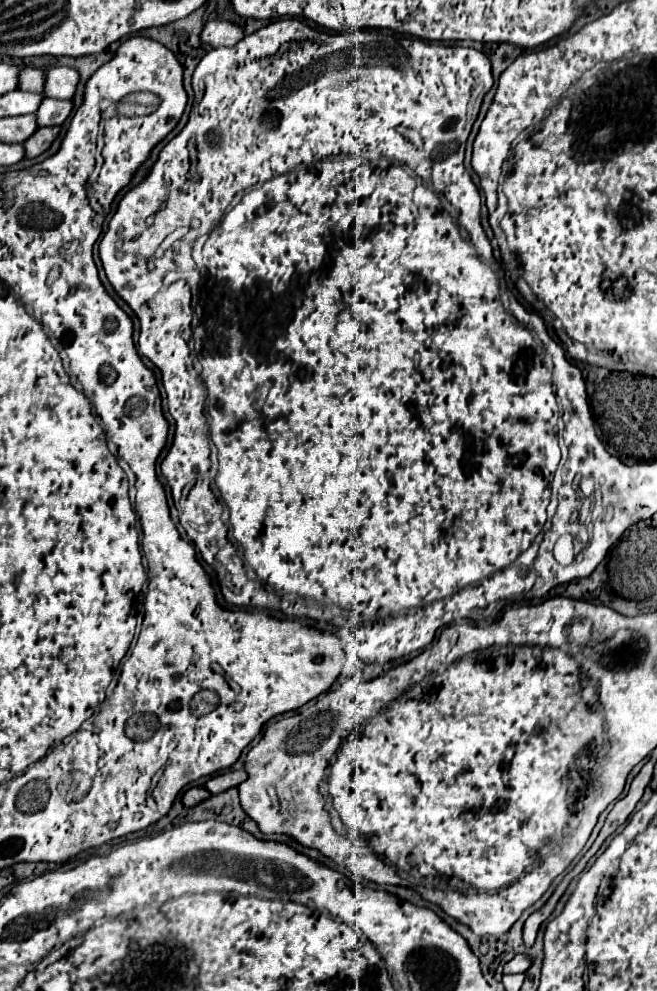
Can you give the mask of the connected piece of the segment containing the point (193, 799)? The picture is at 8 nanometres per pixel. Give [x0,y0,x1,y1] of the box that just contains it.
[182,787,210,807]

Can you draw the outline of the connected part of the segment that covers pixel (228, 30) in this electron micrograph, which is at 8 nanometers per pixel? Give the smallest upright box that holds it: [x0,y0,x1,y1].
[200,21,244,47]

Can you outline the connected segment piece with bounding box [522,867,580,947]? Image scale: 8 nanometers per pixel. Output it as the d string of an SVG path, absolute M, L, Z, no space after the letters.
M576 867L574 871L570 871L570 873L562 879L562 883L556 887L554 895L552 895L552 897L550 897L538 911L534 911L534 913L526 919L526 923L524 923L524 931L522 931L522 939L524 939L524 945L526 945L526 947L532 947L532 945L534 945L534 939L536 939L536 933L538 933L540 923L554 911L554 905L558 903L558 899L562 897L562 893L566 891L568 883L572 881L572 877L574 877L576 873L580 873L580 867Z

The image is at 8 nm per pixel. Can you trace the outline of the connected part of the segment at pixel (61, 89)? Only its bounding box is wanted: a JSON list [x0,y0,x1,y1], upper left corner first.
[44,67,78,99]

